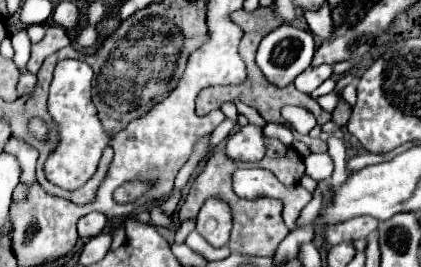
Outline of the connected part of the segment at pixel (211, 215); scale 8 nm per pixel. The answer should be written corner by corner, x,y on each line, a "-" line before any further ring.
210,197
202,205
196,217
196,231
212,245
224,247
230,241
232,231
232,211
230,205
220,197

